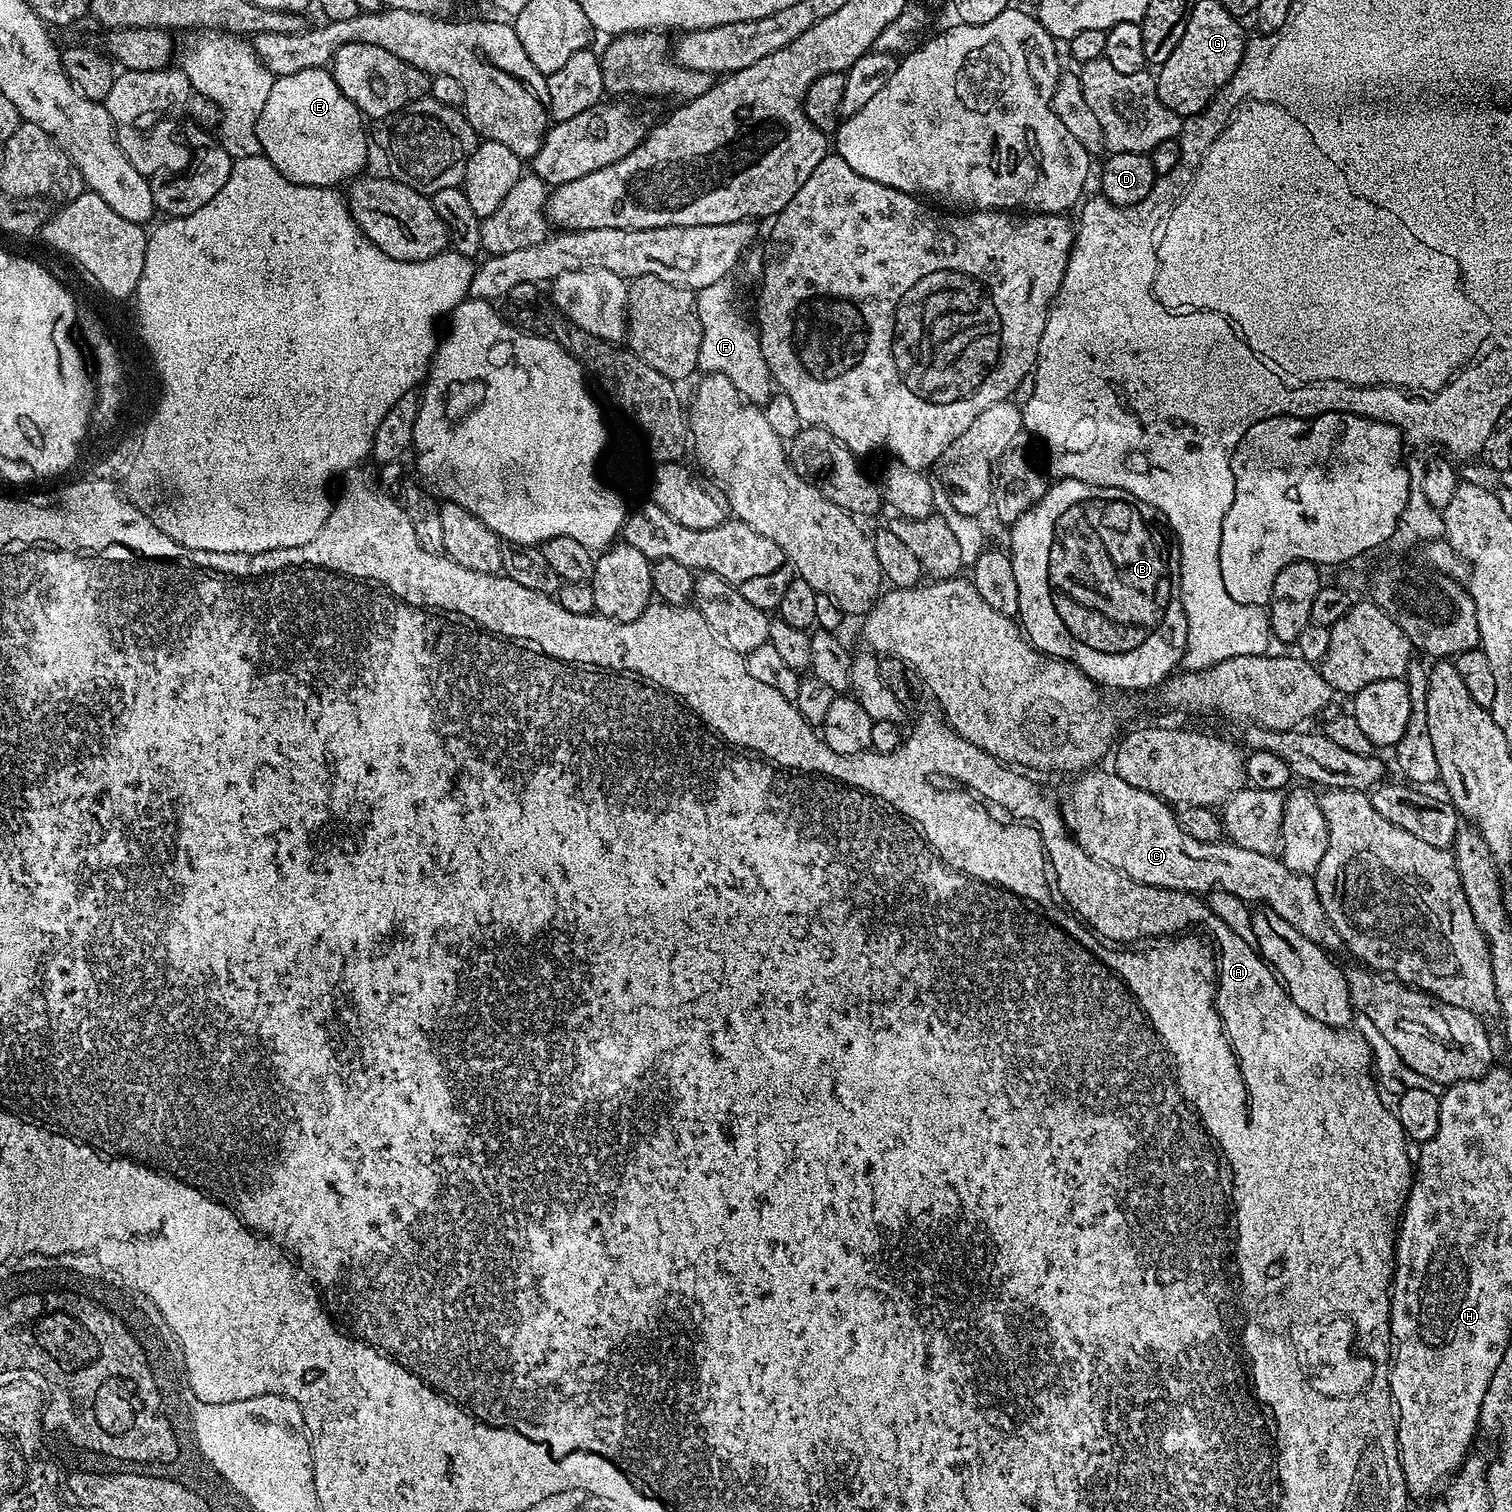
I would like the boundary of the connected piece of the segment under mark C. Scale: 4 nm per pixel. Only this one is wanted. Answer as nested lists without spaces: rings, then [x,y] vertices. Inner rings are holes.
[[[1085,770],[1079,773],[1073,779],[1076,781],[1073,782],[1064,804],[1062,800],[1064,823],[1068,825],[1072,839],[1078,847],[1086,850],[1086,854],[1090,854],[1090,858],[1146,886],[1165,888],[1171,892],[1207,894],[1218,891],[1234,894],[1253,905],[1274,910],[1280,918],[1286,918],[1286,922],[1290,922],[1290,926],[1294,926],[1298,934],[1306,934],[1310,942],[1322,949],[1333,950],[1332,948],[1341,947],[1338,930],[1334,930],[1326,914],[1326,906],[1322,906],[1322,898],[1318,898],[1316,881],[1311,875],[1290,870],[1283,860],[1275,855],[1258,854],[1231,842],[1200,842],[1186,834],[1179,824],[1173,805],[1167,800],[1160,800],[1138,786],[1130,786],[1130,782],[1122,782],[1122,778],[1118,778],[1115,771],[1096,771],[1100,770]]]

